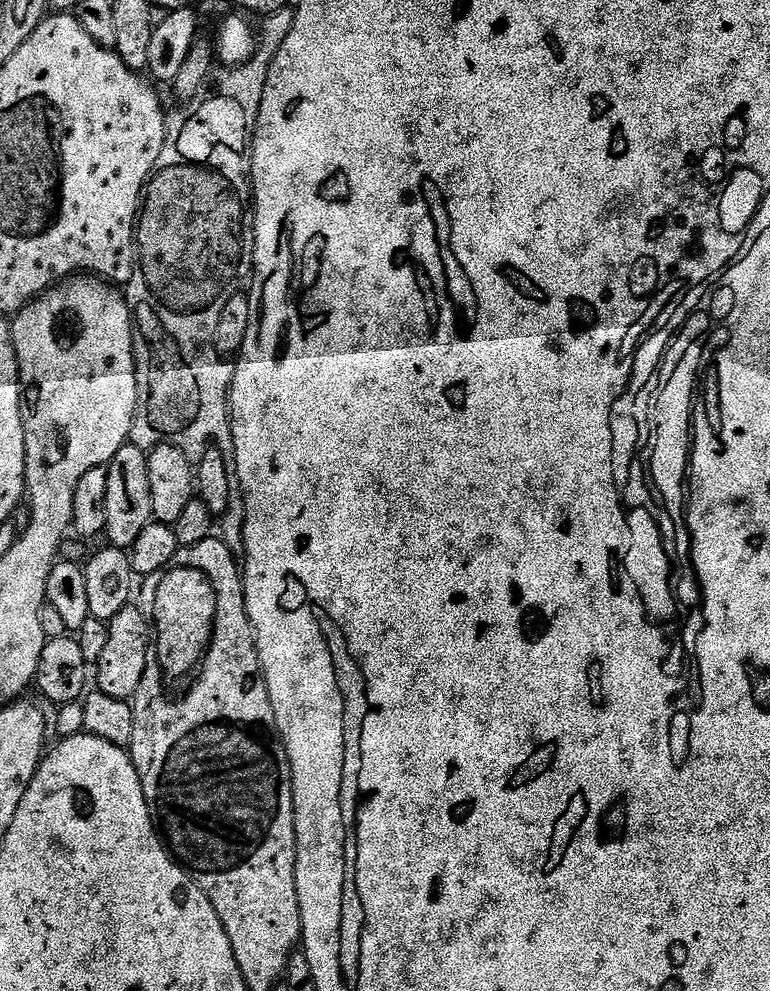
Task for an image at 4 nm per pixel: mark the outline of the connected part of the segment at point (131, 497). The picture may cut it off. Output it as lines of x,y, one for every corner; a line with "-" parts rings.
129,442
122,446
122,450
118,450
118,454
114,454
114,458
106,467
106,540
113,548
128,550
138,538
138,534
142,534
142,530
146,530
146,526
154,520
150,498
148,452

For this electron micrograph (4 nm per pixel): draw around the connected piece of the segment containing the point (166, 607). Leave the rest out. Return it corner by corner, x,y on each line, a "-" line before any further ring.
171,567
159,580
152,612
150,608
155,632
154,656
159,662
161,673
167,679
176,680
188,673
191,675
207,651
216,620
217,595
208,576
193,568

